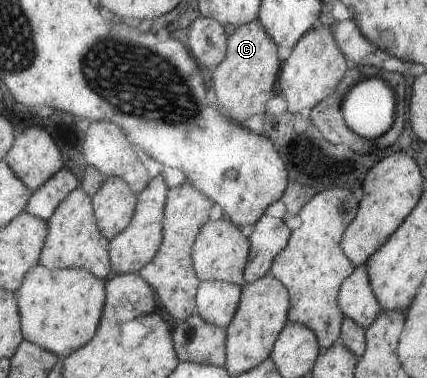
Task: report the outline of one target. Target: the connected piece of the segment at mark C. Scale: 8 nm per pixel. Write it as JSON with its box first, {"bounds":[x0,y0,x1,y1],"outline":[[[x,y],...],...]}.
{"bounds":[211,19,280,125],"outline":[[[255,19],[236,27],[226,39],[225,59],[211,70],[218,109],[227,119],[239,125],[243,125],[243,121],[248,117],[263,116],[267,100],[273,95],[280,67],[277,46],[266,34],[259,20]]]}

